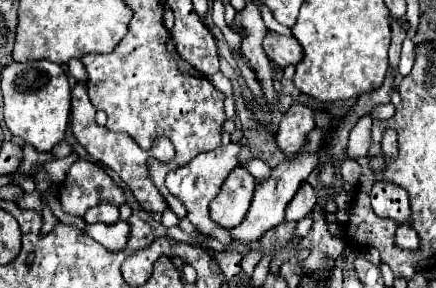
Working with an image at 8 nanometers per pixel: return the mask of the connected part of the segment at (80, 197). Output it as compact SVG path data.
M76 161L58 193L60 205L64 213L84 215L90 207L106 201L114 205L124 205L126 195L124 191L112 181L104 169L92 161Z

